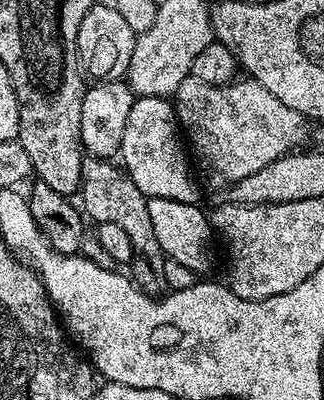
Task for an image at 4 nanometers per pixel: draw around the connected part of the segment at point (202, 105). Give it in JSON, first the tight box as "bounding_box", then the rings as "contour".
{"bounding_box":[174,76,308,188],"contour":[[[189,76],[176,89],[174,109],[191,157],[202,178],[204,173],[203,181],[208,181],[212,188],[233,186],[245,176],[266,168],[266,164],[274,164],[274,160],[293,153],[308,134],[305,115],[286,108],[278,96],[247,76],[225,86],[206,84]]]}

